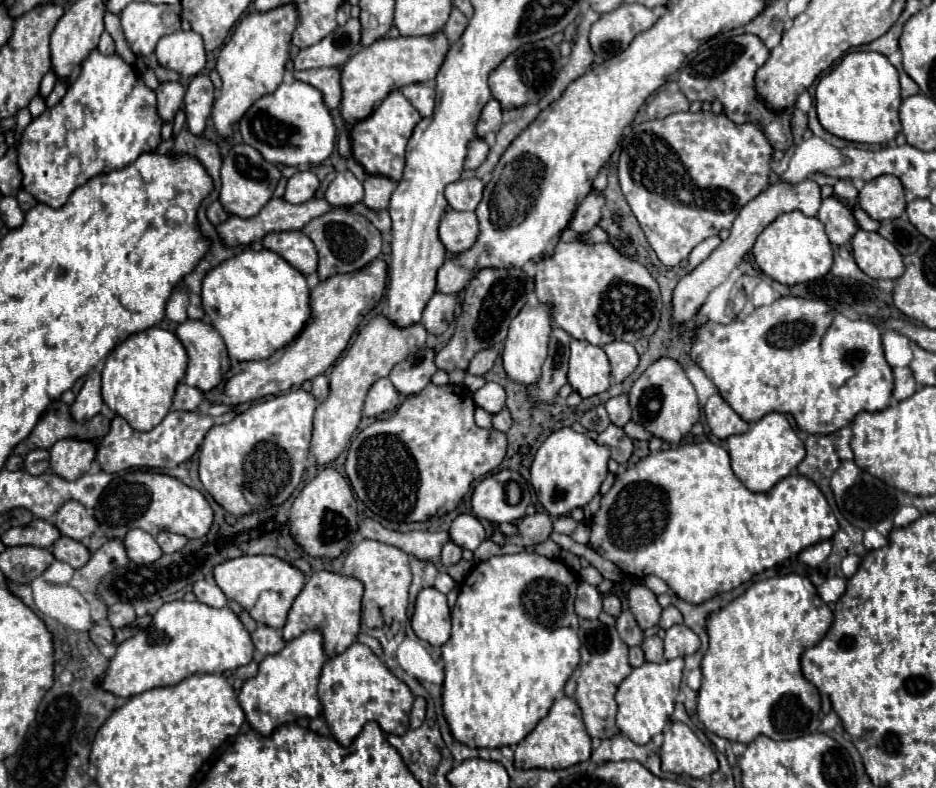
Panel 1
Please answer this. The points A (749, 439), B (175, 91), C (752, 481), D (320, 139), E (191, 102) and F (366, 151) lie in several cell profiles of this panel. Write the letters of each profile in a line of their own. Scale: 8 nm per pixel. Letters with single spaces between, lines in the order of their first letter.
A C
B
D
E
F

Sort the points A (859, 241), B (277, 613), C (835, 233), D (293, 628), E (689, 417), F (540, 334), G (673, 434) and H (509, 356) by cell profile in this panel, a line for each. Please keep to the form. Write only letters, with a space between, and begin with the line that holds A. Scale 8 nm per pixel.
A
B
C
D
E G
F H

